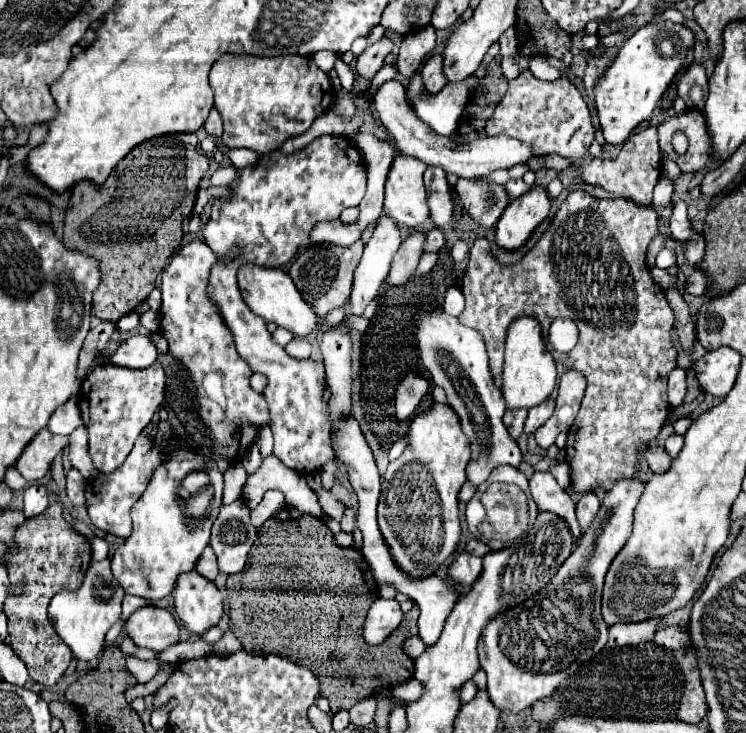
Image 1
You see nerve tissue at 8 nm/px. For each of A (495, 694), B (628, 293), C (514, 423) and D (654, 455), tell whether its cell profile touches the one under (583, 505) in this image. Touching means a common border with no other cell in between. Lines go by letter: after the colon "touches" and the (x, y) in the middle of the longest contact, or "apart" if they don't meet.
A: touches (594, 518)
B: touches (590, 492)
C: apart
D: apart

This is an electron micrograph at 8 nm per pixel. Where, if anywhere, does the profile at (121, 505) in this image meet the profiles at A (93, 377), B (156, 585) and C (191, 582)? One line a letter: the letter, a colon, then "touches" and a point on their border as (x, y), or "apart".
A: touches (123, 461)
B: touches (143, 491)
C: apart

